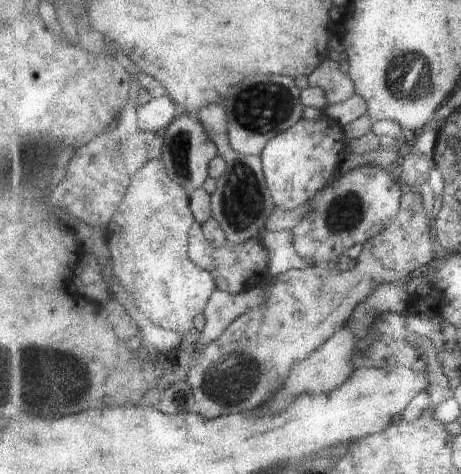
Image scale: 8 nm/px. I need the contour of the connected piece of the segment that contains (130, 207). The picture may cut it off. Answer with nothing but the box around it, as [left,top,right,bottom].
[111,159,218,333]

